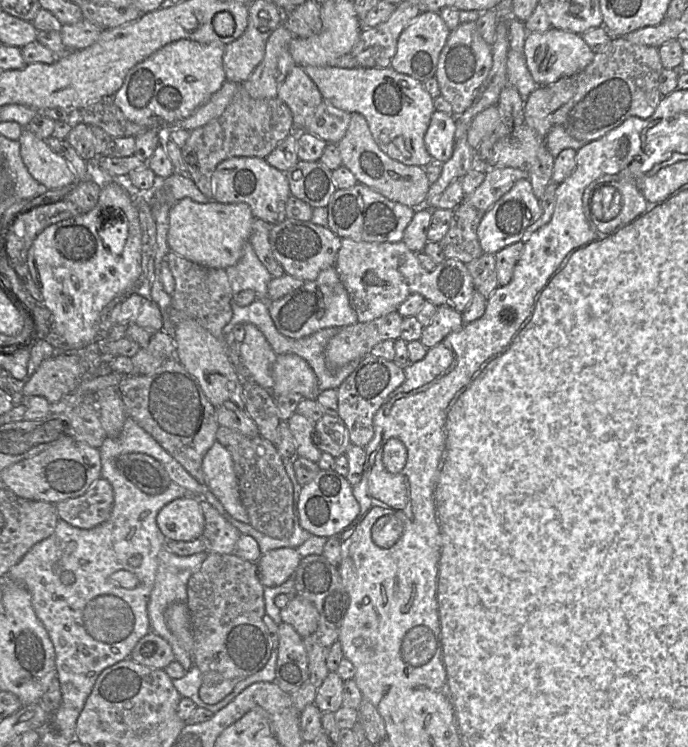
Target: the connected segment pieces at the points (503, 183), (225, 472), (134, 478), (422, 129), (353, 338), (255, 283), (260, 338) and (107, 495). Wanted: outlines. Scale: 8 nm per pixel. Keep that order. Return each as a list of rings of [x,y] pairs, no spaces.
[[[511,167],[490,168],[484,181],[471,194],[465,195],[462,202],[486,212],[520,179],[529,179],[527,169]]]
[[[215,441],[202,461],[205,486],[221,502],[225,510],[236,520],[249,523],[238,488],[238,480],[230,452]]]
[[[126,453],[117,457],[117,469],[135,486],[149,495],[163,493],[171,479],[163,466],[144,453]]]
[[[305,66],[305,73],[320,91],[323,100],[349,113],[360,113],[369,125],[380,149],[406,165],[427,166],[434,161],[425,147],[424,136],[435,111],[434,98],[423,82],[393,68],[339,68]]]
[[[394,311],[369,322],[340,328],[325,349],[328,367],[339,369],[350,362],[361,361],[381,341],[399,339],[402,322],[403,317]]]
[[[250,242],[244,245],[238,262],[225,270],[233,295],[252,290],[256,299],[268,300],[267,290],[272,276],[258,259]]]
[[[243,324],[245,337],[238,345],[240,365],[258,385],[271,390],[274,385],[271,367],[276,354],[263,333],[253,324]]]
[[[99,477],[85,493],[56,503],[55,509],[59,519],[77,528],[90,529],[109,517],[112,505],[112,487]]]

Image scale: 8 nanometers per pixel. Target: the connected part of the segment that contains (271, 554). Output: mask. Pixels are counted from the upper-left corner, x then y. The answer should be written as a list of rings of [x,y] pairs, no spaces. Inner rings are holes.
[[[295,548],[270,550],[256,562],[261,583],[267,587],[283,584],[291,578],[302,557]]]

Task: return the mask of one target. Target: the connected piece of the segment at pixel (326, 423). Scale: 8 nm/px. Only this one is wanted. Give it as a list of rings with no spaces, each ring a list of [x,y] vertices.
[[[324,414],[315,422],[314,442],[321,452],[327,452],[334,457],[345,454],[350,446],[349,431],[344,421],[337,415]]]

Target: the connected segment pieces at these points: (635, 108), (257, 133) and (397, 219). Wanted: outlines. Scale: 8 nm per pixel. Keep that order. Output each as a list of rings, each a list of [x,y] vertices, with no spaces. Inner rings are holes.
[[[613,37],[605,51],[596,53],[592,62],[581,72],[561,78],[553,84],[538,86],[524,100],[525,123],[543,138],[553,126],[560,125],[579,141],[596,140],[630,117],[647,119],[655,112],[663,97],[659,91],[659,79],[663,69],[658,48],[635,44],[625,37]]]
[[[238,86],[224,112],[204,126],[189,132],[186,143],[181,147],[188,174],[197,188],[212,200],[212,175],[219,163],[239,156],[267,157],[288,135],[294,131],[290,108],[279,98],[255,99]]]
[[[357,183],[347,189],[337,189],[327,207],[328,224],[340,238],[364,242],[400,242],[417,208],[394,202],[374,189]]]

